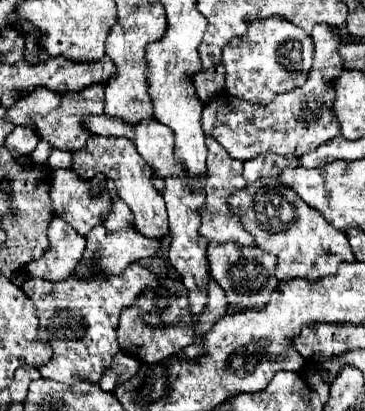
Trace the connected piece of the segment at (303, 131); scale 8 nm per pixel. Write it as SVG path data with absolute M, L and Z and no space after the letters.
M317 24L311 32L311 38L315 44L313 66L309 70L307 82L299 90L289 92L287 100L285 94L281 94L267 106L249 104L245 100L233 98L231 94L223 92L215 100L211 100L203 110L205 136L215 138L229 152L229 156L237 160L249 160L267 152L283 156L285 154L301 156L321 146L321 142L329 142L341 136L341 126L333 114L333 102L335 102L333 80L337 80L339 74L343 72L341 58L337 52L337 46L341 42L337 30L333 28L329 30L329 26L325 24Z

